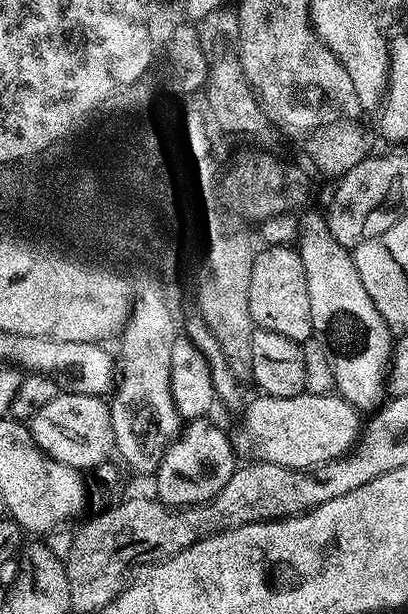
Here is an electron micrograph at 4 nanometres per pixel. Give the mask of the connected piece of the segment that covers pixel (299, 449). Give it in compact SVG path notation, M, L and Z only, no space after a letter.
M301 392L298 396L278 398L277 396L257 395L257 400L248 408L248 432L260 447L261 461L287 468L317 468L331 460L340 460L355 449L362 435L361 413L350 402L338 394L323 396Z

